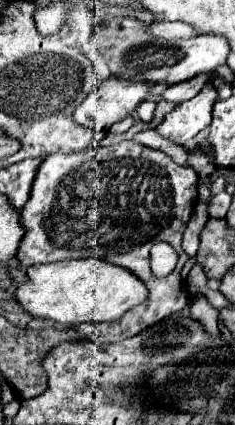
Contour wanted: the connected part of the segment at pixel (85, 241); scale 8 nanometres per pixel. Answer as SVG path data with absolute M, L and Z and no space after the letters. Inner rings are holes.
M134 140L86 148L74 154L50 154L38 168L30 200L20 212L26 236L16 258L28 268L34 264L96 256L140 276L150 292L144 304L128 310L122 320L110 324L76 326L76 332L88 340L100 344L120 342L180 312L190 302L186 282L180 276L188 254L180 244L196 198L198 174L192 166L180 166L162 150L152 150ZM158 240L170 242L180 256L168 278L156 278L150 270L150 248Z

